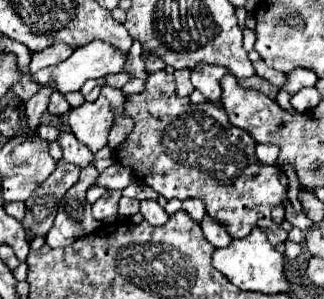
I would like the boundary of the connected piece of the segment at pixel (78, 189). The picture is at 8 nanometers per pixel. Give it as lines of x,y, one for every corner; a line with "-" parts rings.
85,167
81,171
79,181
65,193
53,229
47,233
49,247
67,247
83,235
93,233
101,223
91,215
91,203
87,203
85,195
89,187
95,185
99,171
95,167

